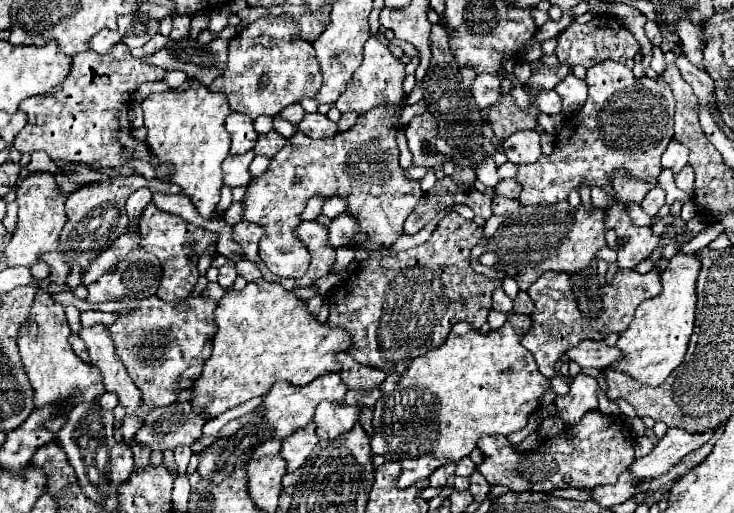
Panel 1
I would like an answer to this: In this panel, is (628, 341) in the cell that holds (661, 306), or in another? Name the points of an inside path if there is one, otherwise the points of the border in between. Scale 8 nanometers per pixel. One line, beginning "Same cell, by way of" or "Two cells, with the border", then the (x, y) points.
Same cell, by way of (636, 342)

